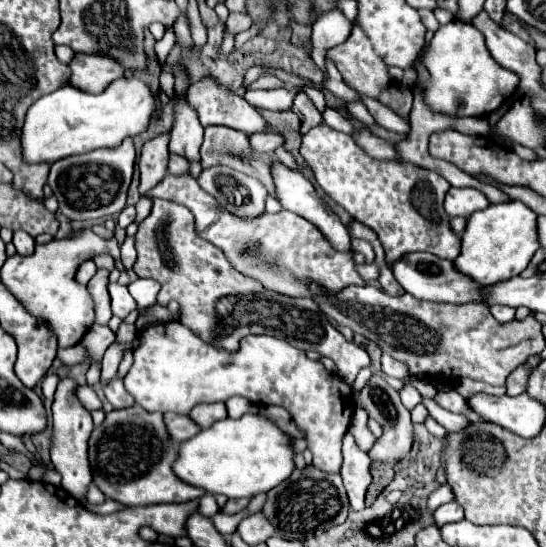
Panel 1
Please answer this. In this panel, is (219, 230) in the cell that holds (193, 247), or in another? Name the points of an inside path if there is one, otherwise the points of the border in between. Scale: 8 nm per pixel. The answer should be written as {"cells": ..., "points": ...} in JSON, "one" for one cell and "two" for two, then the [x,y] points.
{"cells":"two","points":[[184,206],[193,213],[194,233],[199,238],[205,239],[213,244],[213,246],[218,247],[225,254],[229,264],[232,264],[234,268]]}

